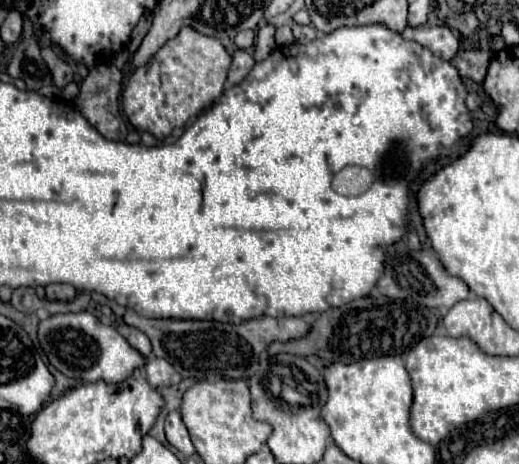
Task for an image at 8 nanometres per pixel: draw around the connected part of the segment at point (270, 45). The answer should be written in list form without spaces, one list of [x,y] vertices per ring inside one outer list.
[[[265,24],[265,26],[259,28],[259,32],[257,32],[257,42],[255,42],[255,54],[253,54],[255,62],[265,60],[265,58],[271,54],[271,50],[275,48],[273,34],[275,34],[275,26],[271,26],[271,24]]]

